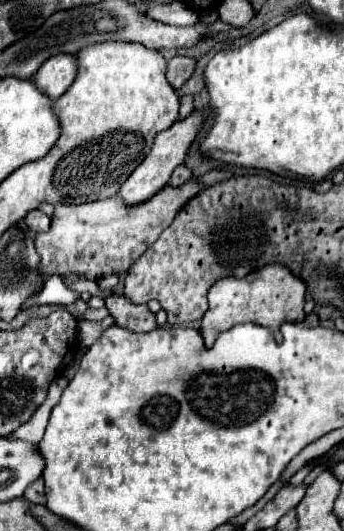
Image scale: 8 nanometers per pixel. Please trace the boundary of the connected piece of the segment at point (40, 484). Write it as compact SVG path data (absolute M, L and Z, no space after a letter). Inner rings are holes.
M38 479L34 485L30 485L24 493L24 497L34 503L34 505L46 505L46 495L44 495L44 481Z

